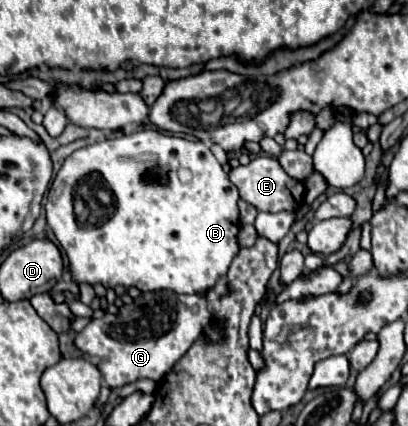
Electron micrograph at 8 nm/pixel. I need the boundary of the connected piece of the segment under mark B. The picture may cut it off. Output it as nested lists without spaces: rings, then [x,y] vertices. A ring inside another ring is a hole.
[[[141,130],[141,132],[131,134],[131,136],[121,136],[121,138],[103,140],[103,142],[85,146],[79,152],[73,152],[69,158],[65,158],[61,170],[57,172],[57,176],[55,176],[53,184],[51,184],[45,210],[47,210],[47,224],[53,230],[55,238],[59,240],[61,248],[67,254],[70,278],[75,284],[103,284],[105,288],[115,288],[115,286],[131,288],[131,286],[135,286],[141,292],[173,290],[177,294],[203,294],[203,292],[207,292],[207,290],[211,290],[211,288],[217,286],[217,282],[227,274],[233,256],[237,256],[237,252],[239,252],[239,242],[237,242],[237,234],[239,234],[239,208],[237,208],[237,202],[239,202],[239,192],[231,184],[229,176],[223,172],[221,164],[217,162],[217,158],[209,150],[209,146],[205,146],[199,140],[185,140],[185,138],[179,138],[179,136],[163,134],[159,130]],[[177,170],[185,170],[187,180],[181,178],[181,174]],[[89,174],[99,174],[101,176],[101,180],[111,190],[111,200],[109,202],[97,200],[97,208],[93,208],[93,214],[85,214],[85,218],[79,220],[77,214],[75,214],[75,188],[77,188],[79,180],[83,180]]]

